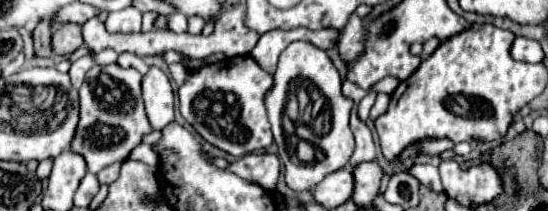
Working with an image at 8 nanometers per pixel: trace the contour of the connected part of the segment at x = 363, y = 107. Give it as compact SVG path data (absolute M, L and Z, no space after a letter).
M370 90L368 94L366 94L366 98L358 104L358 118L362 120L362 122L366 122L368 120L368 114L370 114L370 108L372 108L372 104L374 104L374 100L376 100L376 90Z

